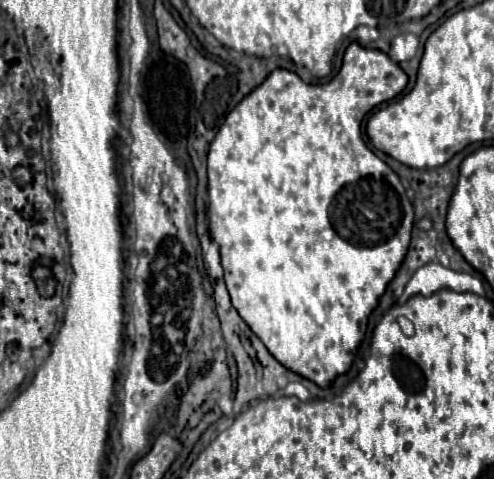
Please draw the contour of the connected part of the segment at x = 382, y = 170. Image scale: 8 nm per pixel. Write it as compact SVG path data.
M352 42L344 52L340 72L328 84L316 86L306 84L298 78L298 74L290 70L282 68L274 70L260 86L256 86L248 96L244 96L244 100L226 116L208 150L208 198L210 198L208 230L210 238L220 246L224 280L232 298L232 306L238 310L242 320L252 328L252 332L264 342L270 354L278 362L282 362L282 366L290 368L296 374L302 374L304 378L316 382L318 386L328 386L338 374L344 374L350 368L356 348L364 338L368 314L374 310L378 298L384 294L388 282L394 278L410 244L410 230L414 220L412 202L408 200L406 190L400 178L394 174L394 170L390 170L380 158L376 158L374 152L366 148L360 134L360 124L366 112L370 112L384 100L392 100L394 96L398 96L406 84L408 76L404 74L404 70L396 62L392 62L382 50L362 48L360 44Z

